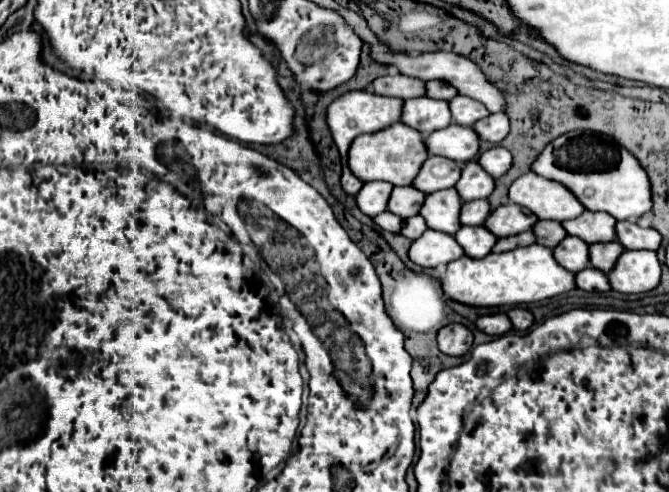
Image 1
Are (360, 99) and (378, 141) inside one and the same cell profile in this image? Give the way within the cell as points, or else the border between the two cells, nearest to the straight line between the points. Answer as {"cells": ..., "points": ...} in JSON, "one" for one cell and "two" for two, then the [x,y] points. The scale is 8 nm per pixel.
{"cells":"two","points":[[364,183],[352,173],[347,164],[348,151],[353,140],[361,134],[370,134],[384,130],[399,121]]}

